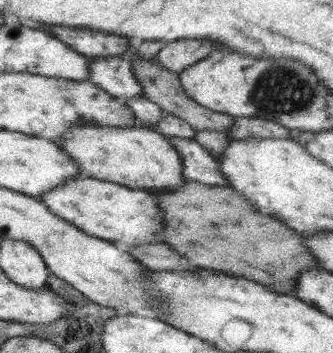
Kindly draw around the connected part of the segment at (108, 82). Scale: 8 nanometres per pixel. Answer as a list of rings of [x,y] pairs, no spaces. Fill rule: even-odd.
[[[122,55],[88,58],[91,60],[92,83],[100,85],[118,99],[145,96],[143,85],[136,79],[134,64],[130,59]]]

